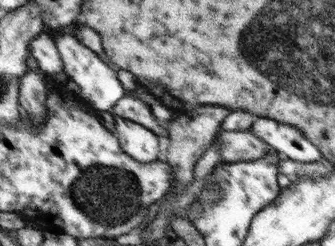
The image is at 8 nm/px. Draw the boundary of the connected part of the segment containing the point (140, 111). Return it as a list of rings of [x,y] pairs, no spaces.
[[[122,97],[122,99],[119,99],[116,104],[109,109],[109,112],[113,116],[116,115],[139,123],[150,129],[150,131],[154,132],[157,136],[164,136],[167,133],[167,131],[159,124],[159,121],[154,117],[150,106],[136,97]]]

